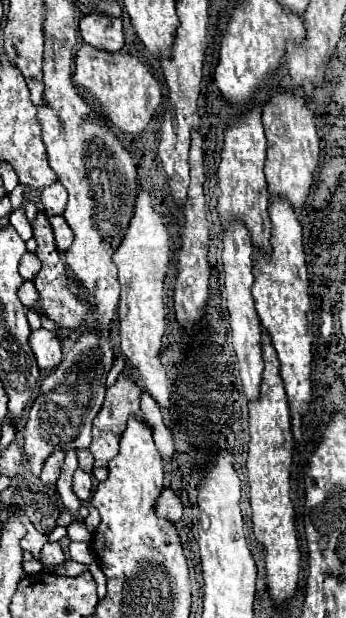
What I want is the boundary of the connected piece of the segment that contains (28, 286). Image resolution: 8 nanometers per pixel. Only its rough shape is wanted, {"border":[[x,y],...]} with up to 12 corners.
{"border":[[24,282],[18,298],[24,306],[34,306],[38,300],[32,282]]}

